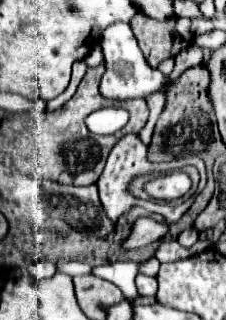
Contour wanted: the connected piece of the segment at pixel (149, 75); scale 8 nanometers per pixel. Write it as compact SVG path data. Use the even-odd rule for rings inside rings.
M117 22L109 28L105 28L103 36L101 36L101 48L103 48L103 62L105 62L105 74L101 78L101 94L105 98L113 98L113 100L129 100L129 98L143 98L151 92L161 90L161 86L173 78L177 78L175 74L171 74L169 78L165 78L159 70L149 68L139 46L137 40L129 28L129 24L125 22Z

